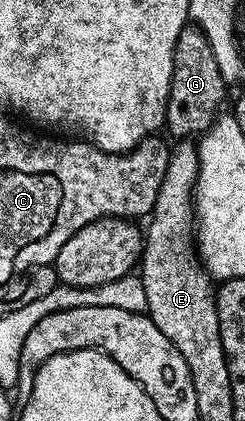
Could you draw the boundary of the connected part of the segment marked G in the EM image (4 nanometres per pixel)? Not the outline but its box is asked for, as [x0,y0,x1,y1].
[165,27,228,141]

